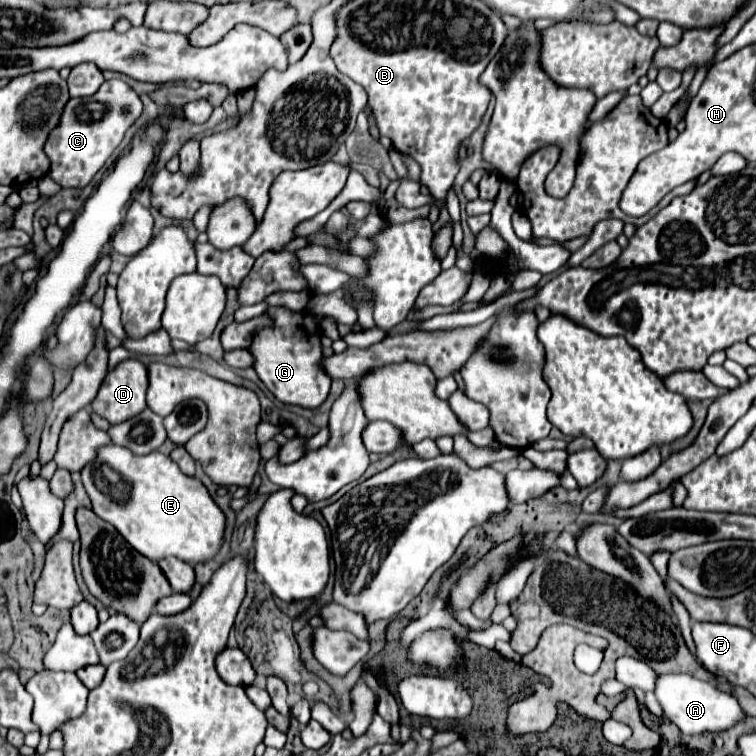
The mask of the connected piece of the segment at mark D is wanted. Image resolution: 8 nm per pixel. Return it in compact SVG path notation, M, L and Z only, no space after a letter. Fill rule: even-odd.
M139 359L117 363L101 383L91 411L105 417L111 425L123 423L143 411L147 391L147 367Z

